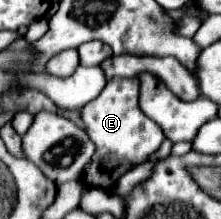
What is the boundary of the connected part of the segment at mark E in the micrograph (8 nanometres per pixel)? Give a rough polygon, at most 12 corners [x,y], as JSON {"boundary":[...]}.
{"boundary":[[112,78],[82,108],[96,144],[84,180],[106,190],[164,140],[138,78]]}

